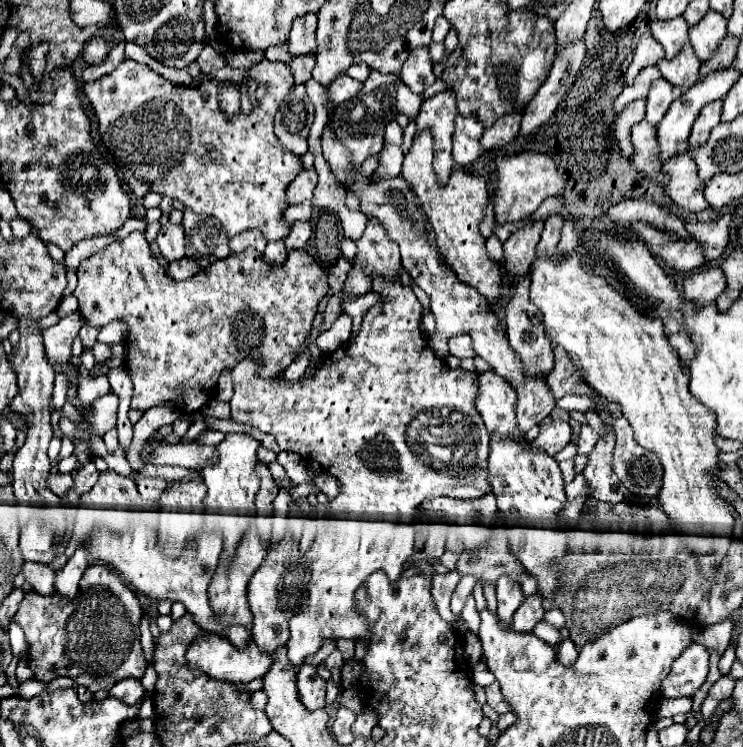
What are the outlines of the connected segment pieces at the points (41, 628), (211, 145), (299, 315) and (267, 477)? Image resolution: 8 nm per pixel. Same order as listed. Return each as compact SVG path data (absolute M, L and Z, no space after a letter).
M90 564L80 580L80 592L72 600L60 600L60 596L40 596L34 591L28 592L16 612L18 624L26 632L26 640L30 642L28 650L28 668L34 672L36 680L50 682L58 676L70 676L76 684L86 686L92 692L110 690L114 682L122 678L142 678L148 662L144 658L144 650L140 644L140 624L142 608L138 604L136 594L124 584L118 572L112 572L106 564Z
M266 58L252 66L246 78L254 78L258 84L268 84L268 92L260 100L260 106L252 110L252 114L240 116L226 116L218 108L216 82L204 80L200 86L178 86L156 74L146 64L134 60L124 60L112 74L94 82L86 82L82 94L94 108L104 146L110 154L118 156L120 178L136 198L144 198L148 192L158 192L162 196L180 200L198 214L210 214L218 218L230 238L248 228L258 228L268 240L280 240L290 232L290 224L282 220L282 212L288 206L286 188L302 170L302 162L294 152L288 152L280 140L276 140L274 116L276 108L294 86L294 78L288 64L270 62Z
M132 232L128 238L120 240L120 242L114 242L110 244L106 250L86 258L80 268L78 268L78 286L74 290L74 296L78 298L78 310L82 312L84 320L90 322L92 326L106 326L110 320L118 320L118 318L126 318L128 320L128 348L126 348L126 370L132 378L132 384L134 384L134 396L132 396L132 408L140 410L140 412L146 412L148 408L160 404L160 402L176 402L178 398L182 398L188 390L202 390L202 392L210 392L214 388L214 384L218 382L220 378L220 372L224 368L234 368L240 360L244 360L246 356L248 358L254 358L254 360L262 360L262 366L260 366L260 374L262 376L278 376L282 374L294 360L294 356L298 354L298 348L300 344L306 340L310 328L312 328L312 322L314 322L314 316L316 316L316 310L318 310L318 302L326 296L328 292L328 276L326 272L320 268L320 264L316 264L316 260L304 252L304 250L290 250L288 252L288 258L284 260L284 264L264 264L262 260L262 254L258 254L254 248L246 248L244 252L240 254L230 254L228 258L224 260L216 260L216 264L210 264L210 268L204 268L202 272L198 272L196 276L184 280L184 282L176 282L172 280L166 270L158 264L158 258L152 254L150 250L150 242L146 240L146 236L142 232Z
M258 462L256 472L258 472L260 480L262 480L260 490L258 490L258 494L256 494L256 500L254 500L256 510L258 510L256 514L260 514L260 516L272 516L272 500L274 500L276 494L278 494L276 480L272 478L272 474L270 474L270 470L268 470L268 464L264 464L264 462Z

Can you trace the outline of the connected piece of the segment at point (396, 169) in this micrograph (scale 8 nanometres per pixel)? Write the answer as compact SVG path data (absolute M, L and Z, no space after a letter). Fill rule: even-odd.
M384 144L382 148L382 160L380 160L380 166L376 170L376 176L378 178L384 178L384 176L398 176L400 174L400 168L402 168L402 148L400 146L390 146L390 144Z

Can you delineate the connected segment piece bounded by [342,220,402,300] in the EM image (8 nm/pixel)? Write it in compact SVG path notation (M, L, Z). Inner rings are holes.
M368 220L366 224L366 230L362 234L362 238L358 240L358 254L354 258L354 266L352 270L348 272L348 280L344 284L344 296L342 300L348 296L348 294L364 294L368 290L372 290L372 280L376 276L388 276L388 280L398 280L400 278L400 270L402 270L402 262L400 262L400 250L398 250L398 244L392 242L388 236L386 236L386 230L374 222L374 220Z

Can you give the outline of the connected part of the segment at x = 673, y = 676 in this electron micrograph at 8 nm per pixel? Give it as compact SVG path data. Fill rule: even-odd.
M692 642L662 680L662 696L694 696L694 692L706 682L708 668L702 668L704 662L708 662L708 650L700 642Z

